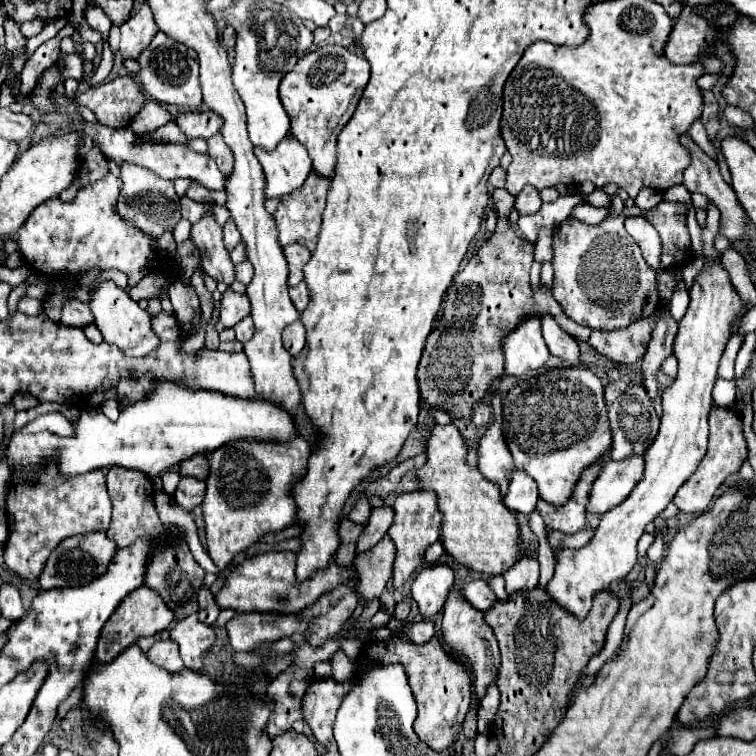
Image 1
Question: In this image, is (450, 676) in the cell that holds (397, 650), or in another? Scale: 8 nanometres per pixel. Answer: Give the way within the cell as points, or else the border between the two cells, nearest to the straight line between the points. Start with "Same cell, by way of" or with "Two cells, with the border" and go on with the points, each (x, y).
Same cell, by way of (428, 660), (443, 659)

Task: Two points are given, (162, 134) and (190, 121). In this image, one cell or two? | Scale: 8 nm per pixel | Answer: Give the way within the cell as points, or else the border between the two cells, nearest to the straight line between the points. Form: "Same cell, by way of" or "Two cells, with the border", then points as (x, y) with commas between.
Two cells, with the border (174, 121), (179, 126), (179, 129), (182, 132), (184, 132), (184, 134), (186, 134), (186, 136), (189, 139)

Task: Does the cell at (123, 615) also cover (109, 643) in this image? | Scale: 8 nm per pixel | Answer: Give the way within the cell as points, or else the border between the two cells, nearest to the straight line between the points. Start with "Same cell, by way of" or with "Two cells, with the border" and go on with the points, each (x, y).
Same cell, by way of (109, 640)

